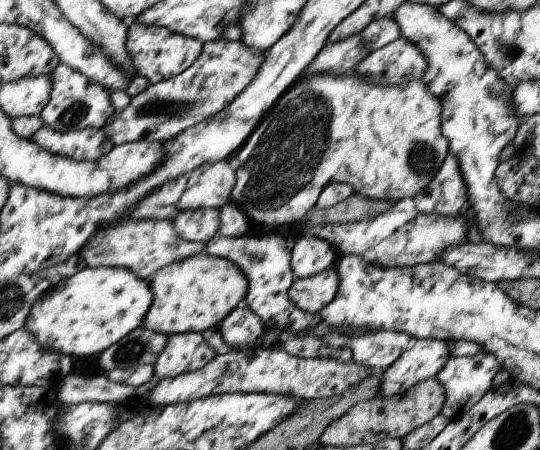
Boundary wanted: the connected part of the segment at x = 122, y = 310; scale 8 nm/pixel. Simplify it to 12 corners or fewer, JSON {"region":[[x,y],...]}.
{"region":[[85,267],[26,318],[46,349],[103,352],[142,326],[148,279]]}

